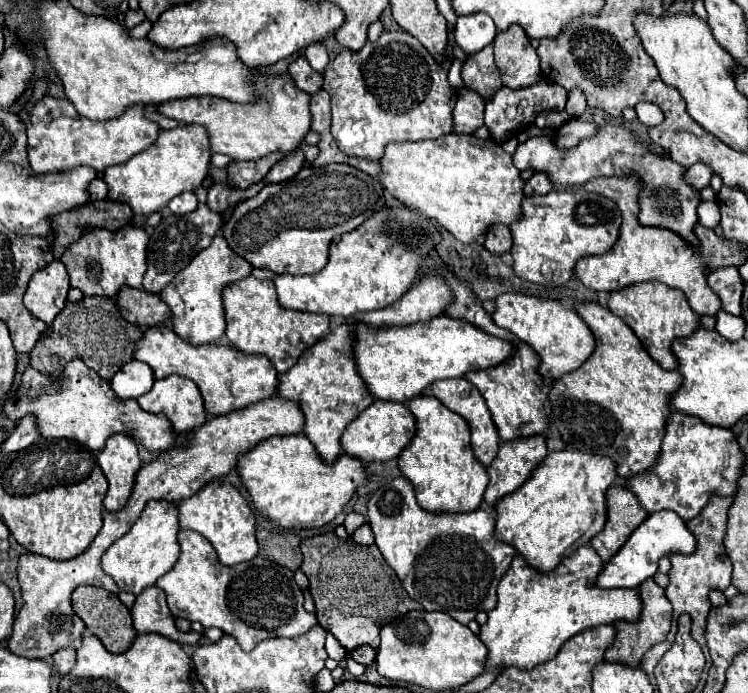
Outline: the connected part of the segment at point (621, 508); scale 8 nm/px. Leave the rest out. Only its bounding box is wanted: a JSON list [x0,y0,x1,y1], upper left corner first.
[590,484,648,562]

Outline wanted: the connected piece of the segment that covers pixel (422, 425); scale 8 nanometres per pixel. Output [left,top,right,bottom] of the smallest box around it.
[398,396,488,512]

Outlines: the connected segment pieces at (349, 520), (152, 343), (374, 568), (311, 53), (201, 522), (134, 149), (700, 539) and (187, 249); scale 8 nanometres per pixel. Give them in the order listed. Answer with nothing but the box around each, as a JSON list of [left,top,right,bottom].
[[344,512,366,534],[134,324,278,416],[300,532,422,652],[304,46,328,74],[178,482,258,566],[18,96,160,174],[666,496,732,656],[144,186,222,294]]

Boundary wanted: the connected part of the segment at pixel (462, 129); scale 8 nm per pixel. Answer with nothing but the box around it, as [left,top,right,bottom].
[452,88,485,135]

